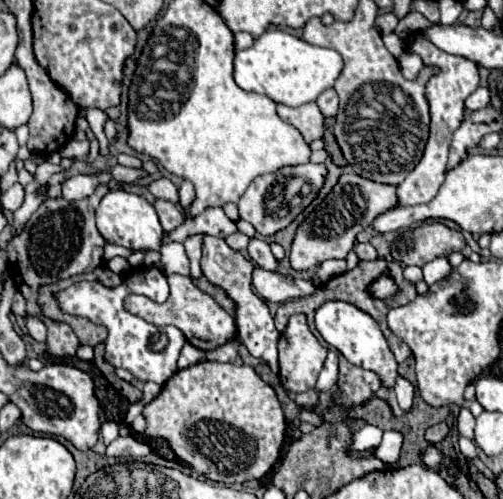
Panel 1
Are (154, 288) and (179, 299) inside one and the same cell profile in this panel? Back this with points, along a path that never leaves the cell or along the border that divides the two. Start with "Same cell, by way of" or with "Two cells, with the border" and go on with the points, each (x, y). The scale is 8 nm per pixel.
Two cells, with the border (163, 300), (169, 298), (170, 295), (168, 276)

